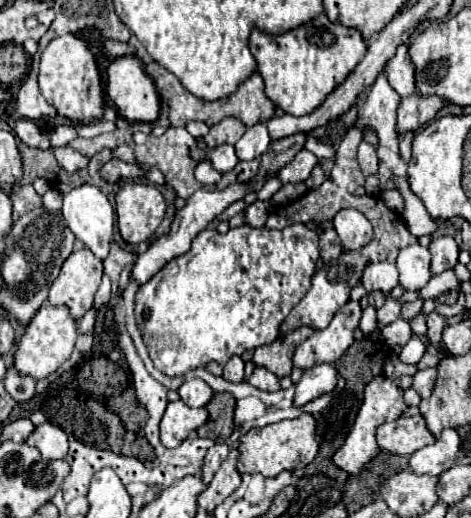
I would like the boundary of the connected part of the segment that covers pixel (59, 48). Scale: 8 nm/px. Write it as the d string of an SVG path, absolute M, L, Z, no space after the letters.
M64 34L46 46L40 60L38 84L46 102L54 106L60 116L78 124L96 124L102 120L106 108L102 78L90 46L80 36Z

